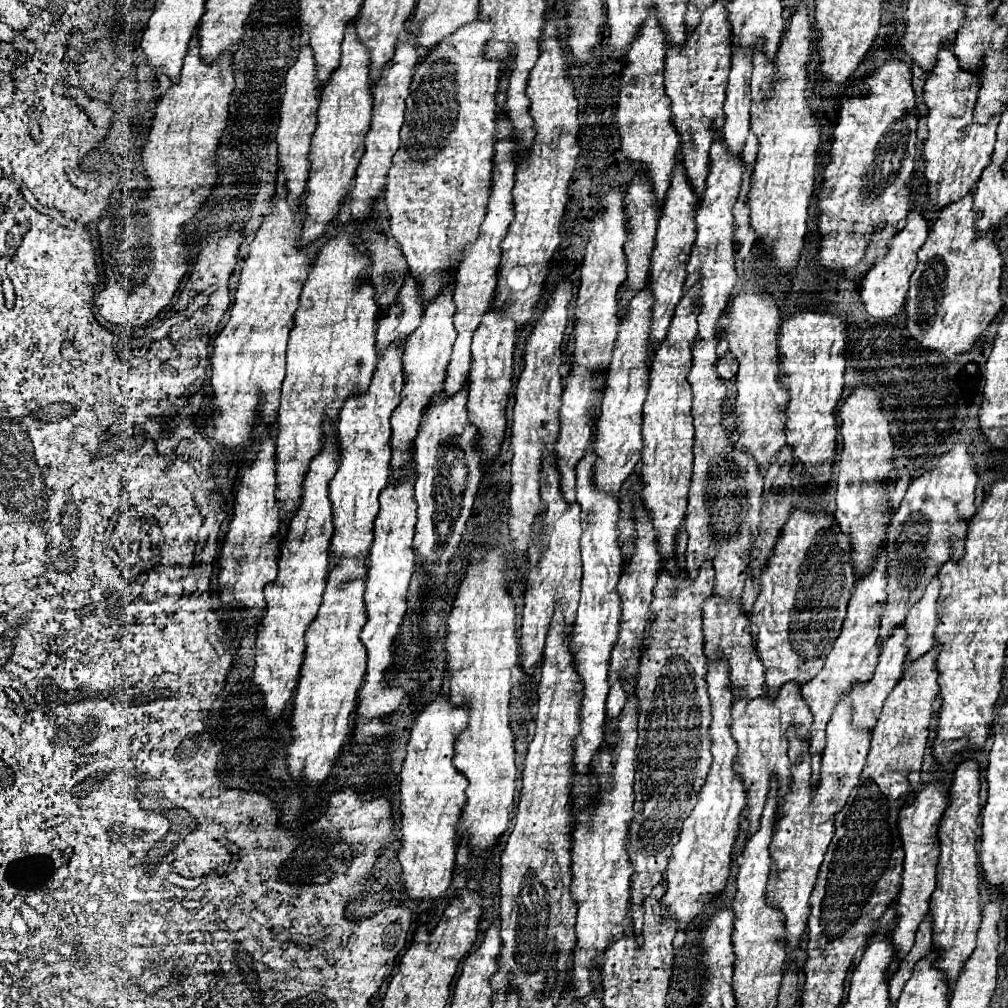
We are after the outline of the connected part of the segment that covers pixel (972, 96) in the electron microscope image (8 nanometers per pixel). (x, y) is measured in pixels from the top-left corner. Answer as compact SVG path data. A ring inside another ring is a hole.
M949 40L941 42L937 64L925 82L925 104L927 104L927 128L929 138L925 140L925 178L929 182L929 204L925 208L947 206L963 198L975 188L983 168L991 162L995 128L999 122L991 118L987 124L973 124L973 108L979 92L979 72L969 72L959 66Z

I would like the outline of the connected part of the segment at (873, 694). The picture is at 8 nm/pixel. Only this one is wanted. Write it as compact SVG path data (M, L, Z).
M903 624L895 626L893 634L883 642L881 656L879 656L879 664L877 664L877 668L875 668L873 678L867 680L867 682L859 682L859 686L851 688L853 726L855 726L855 728L865 728L865 730L873 730L873 728L875 728L875 722L877 722L877 718L879 718L879 714L881 714L881 708L883 708L885 698L891 694L893 686L897 684L897 680L899 680L901 674L903 674L903 664L905 664L905 656L907 656L905 640L907 640L905 626L903 626Z

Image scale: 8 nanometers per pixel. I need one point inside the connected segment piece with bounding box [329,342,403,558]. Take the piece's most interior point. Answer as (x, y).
(364, 429)

